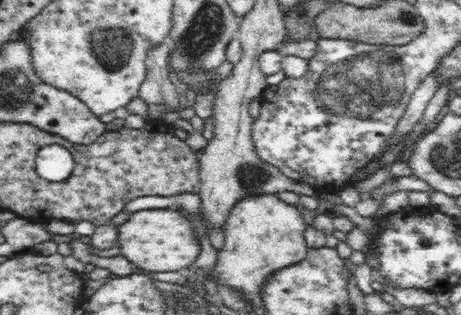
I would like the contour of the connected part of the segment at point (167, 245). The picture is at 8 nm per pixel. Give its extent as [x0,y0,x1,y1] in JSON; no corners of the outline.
[117,208,201,273]

